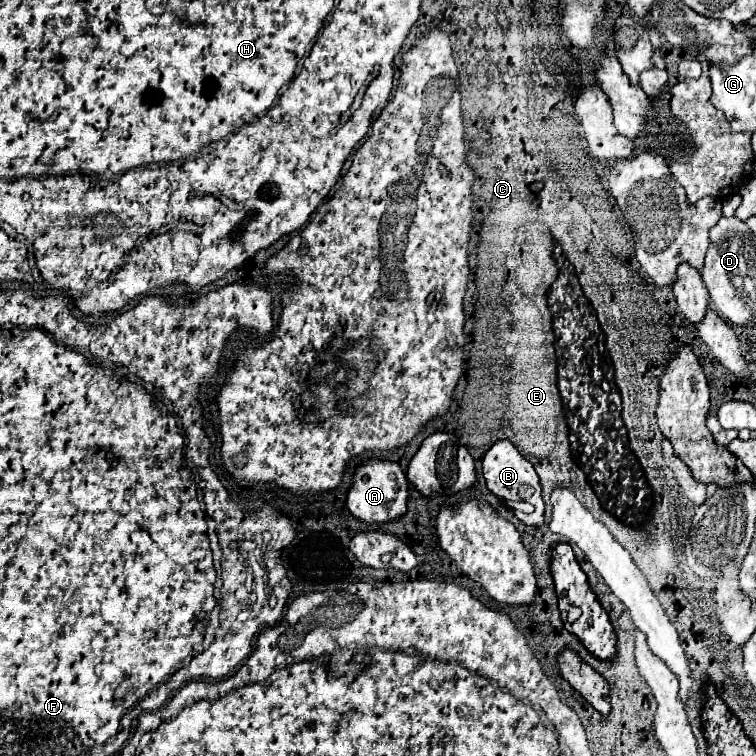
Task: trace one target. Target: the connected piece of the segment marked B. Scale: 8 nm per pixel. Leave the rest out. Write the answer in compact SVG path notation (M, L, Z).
M500 440L500 444L492 446L484 460L482 460L482 474L486 480L486 488L506 506L514 512L514 516L532 528L544 526L544 500L542 500L542 488L538 482L538 474L532 468L532 464L514 448L512 442Z

